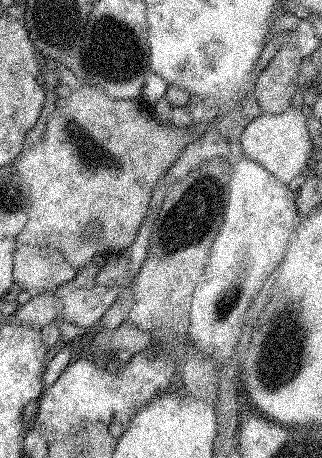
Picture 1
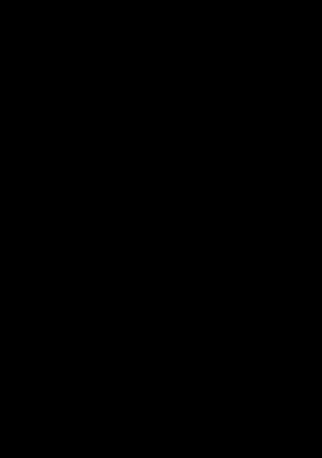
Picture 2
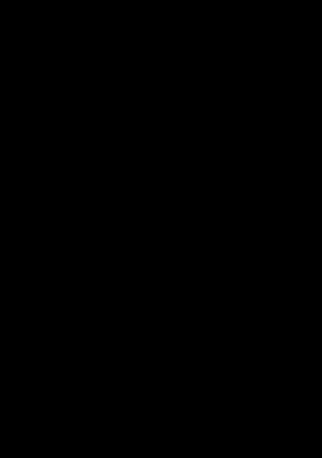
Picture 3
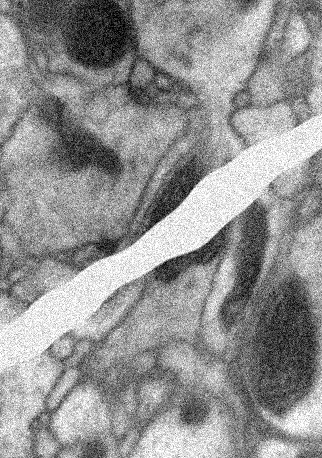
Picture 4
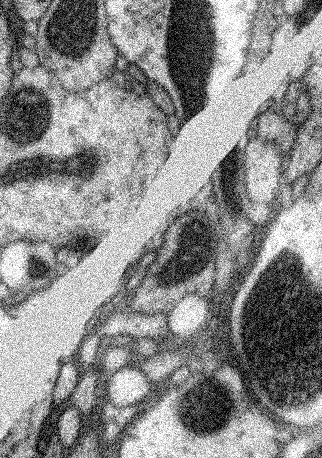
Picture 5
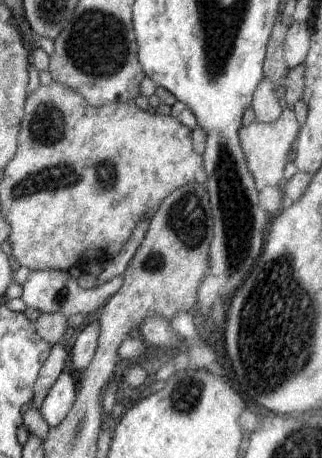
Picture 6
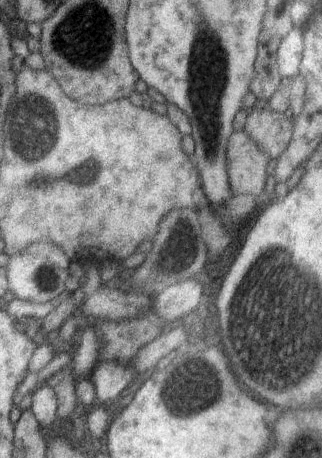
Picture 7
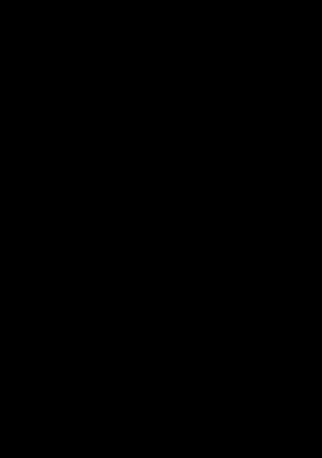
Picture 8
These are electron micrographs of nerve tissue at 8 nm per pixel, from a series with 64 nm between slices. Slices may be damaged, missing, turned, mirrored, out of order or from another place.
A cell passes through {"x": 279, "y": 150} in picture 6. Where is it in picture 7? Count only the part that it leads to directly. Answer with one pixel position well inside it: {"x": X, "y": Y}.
{"x": 246, "y": 164}

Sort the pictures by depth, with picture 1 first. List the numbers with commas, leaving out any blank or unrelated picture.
1, 4, 6, 5, 7

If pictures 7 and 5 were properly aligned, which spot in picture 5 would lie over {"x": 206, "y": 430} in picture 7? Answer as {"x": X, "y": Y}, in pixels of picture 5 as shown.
{"x": 225, "y": 449}

